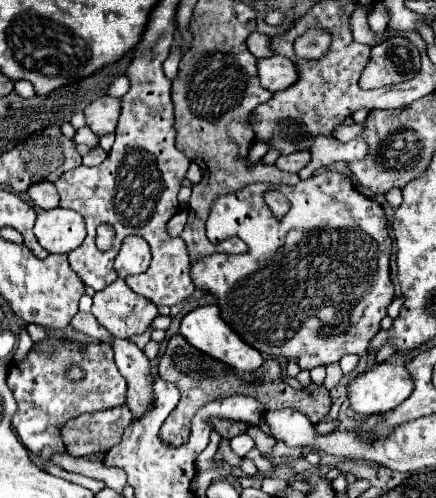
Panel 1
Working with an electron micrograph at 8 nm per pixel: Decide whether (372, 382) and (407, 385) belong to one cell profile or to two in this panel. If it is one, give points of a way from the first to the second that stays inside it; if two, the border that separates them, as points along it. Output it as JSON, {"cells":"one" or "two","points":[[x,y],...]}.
{"cells":"one","points":[[389,388]]}

